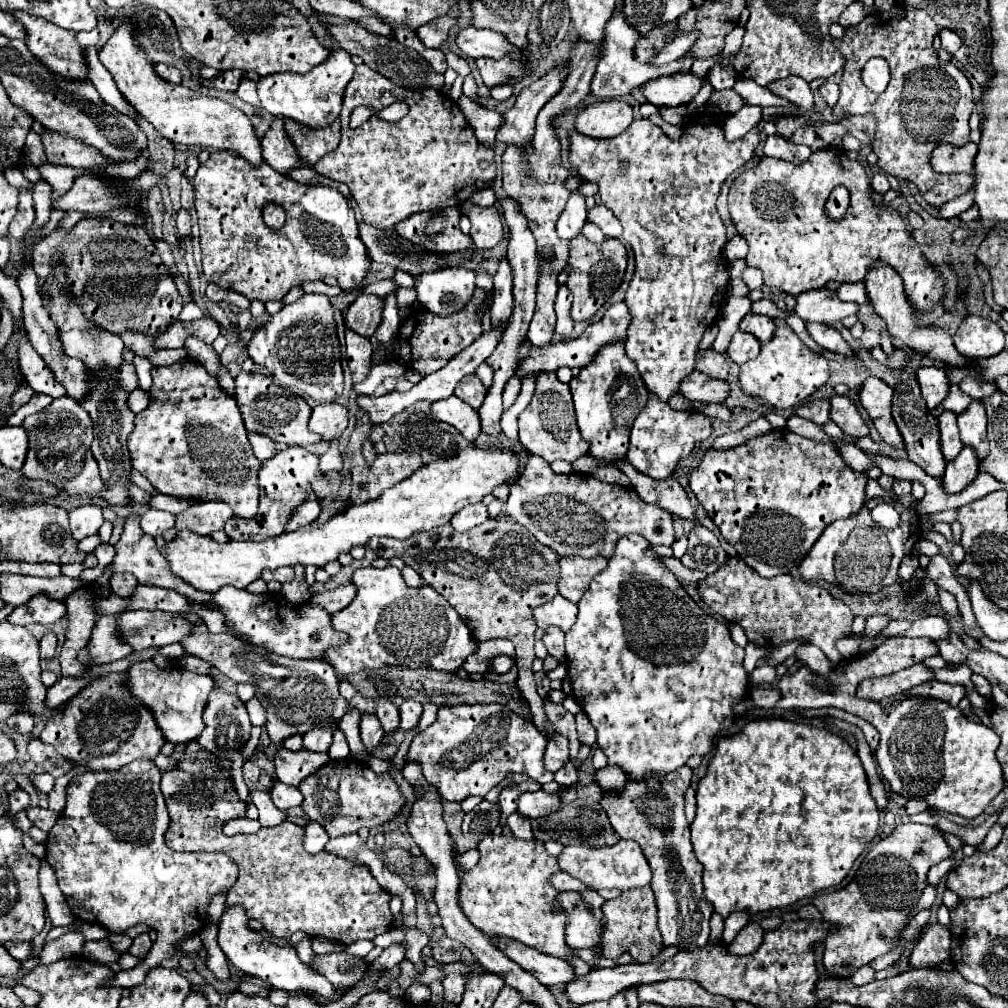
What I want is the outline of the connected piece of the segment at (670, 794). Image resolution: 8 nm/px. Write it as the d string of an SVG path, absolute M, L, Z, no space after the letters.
M683 765L681 769L665 775L665 779L647 781L627 781L623 793L605 793L601 799L613 829L617 829L621 839L633 839L641 845L651 871L651 889L657 899L659 931L663 935L665 947L677 949L699 949L709 941L709 919L711 905L703 897L701 863L695 859L689 839L689 823L683 813L685 791L691 783L691 769Z

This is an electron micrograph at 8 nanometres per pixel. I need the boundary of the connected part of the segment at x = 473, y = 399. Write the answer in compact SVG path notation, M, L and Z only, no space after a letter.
M469 375L469 377L465 377L465 381L461 381L457 385L455 395L461 401L469 403L473 409L479 409L483 399L485 399L485 395L487 395L487 389L485 389L485 385L481 383L481 379L477 375Z

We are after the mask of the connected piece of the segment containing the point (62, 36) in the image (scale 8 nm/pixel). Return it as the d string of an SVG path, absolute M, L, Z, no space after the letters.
M15 13L17 21L23 23L27 31L29 51L55 73L67 79L85 79L87 67L83 61L83 49L79 47L75 33L61 29L41 17L29 13Z

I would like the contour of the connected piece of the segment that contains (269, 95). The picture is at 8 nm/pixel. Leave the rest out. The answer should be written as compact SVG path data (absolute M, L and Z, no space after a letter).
M333 49L329 59L325 63L317 65L309 73L283 72L259 79L257 81L257 93L259 93L261 107L265 111L269 111L271 115L281 115L281 117L293 119L305 127L325 129L341 113L343 91L345 91L347 83L351 81L353 71L355 71L355 65L351 61L351 55L345 53L343 49Z

